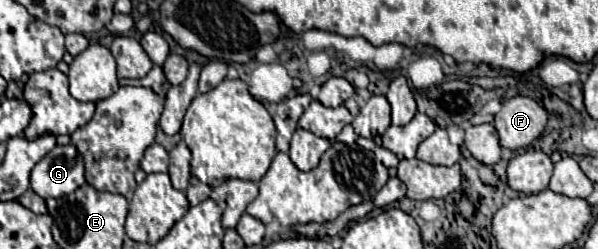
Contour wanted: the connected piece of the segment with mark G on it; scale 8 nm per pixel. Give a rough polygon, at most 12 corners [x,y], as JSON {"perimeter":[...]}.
{"perimeter":[[56,145],[30,175],[42,197],[84,185],[74,145]]}

